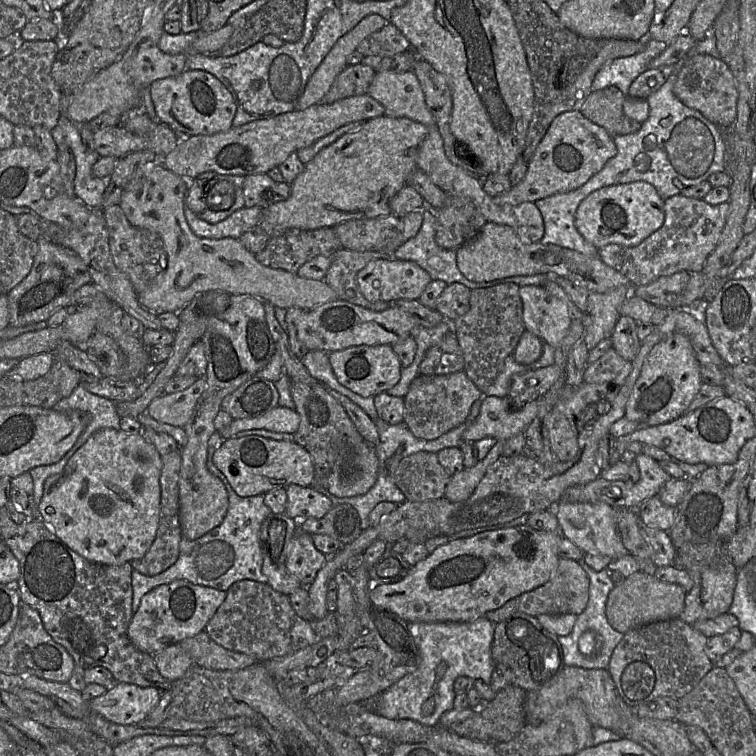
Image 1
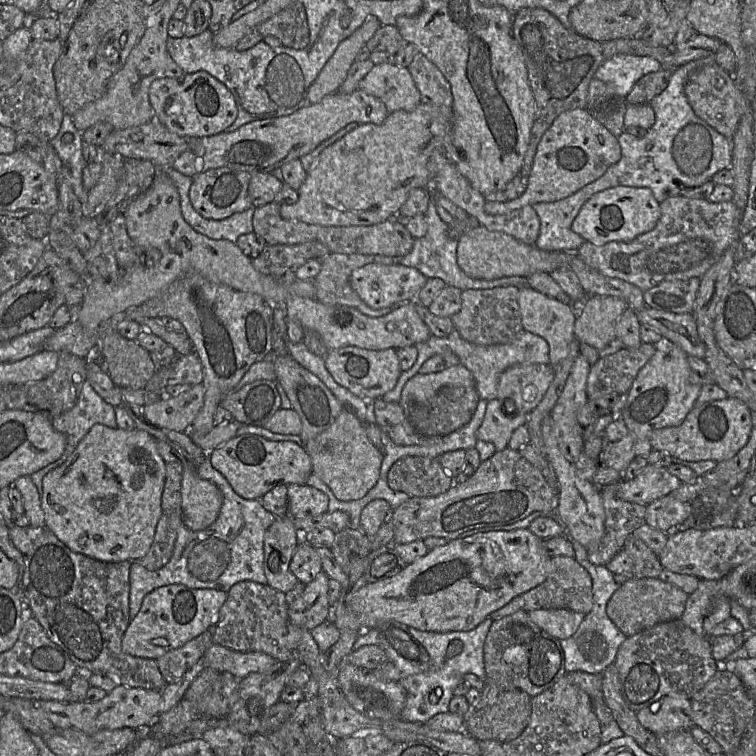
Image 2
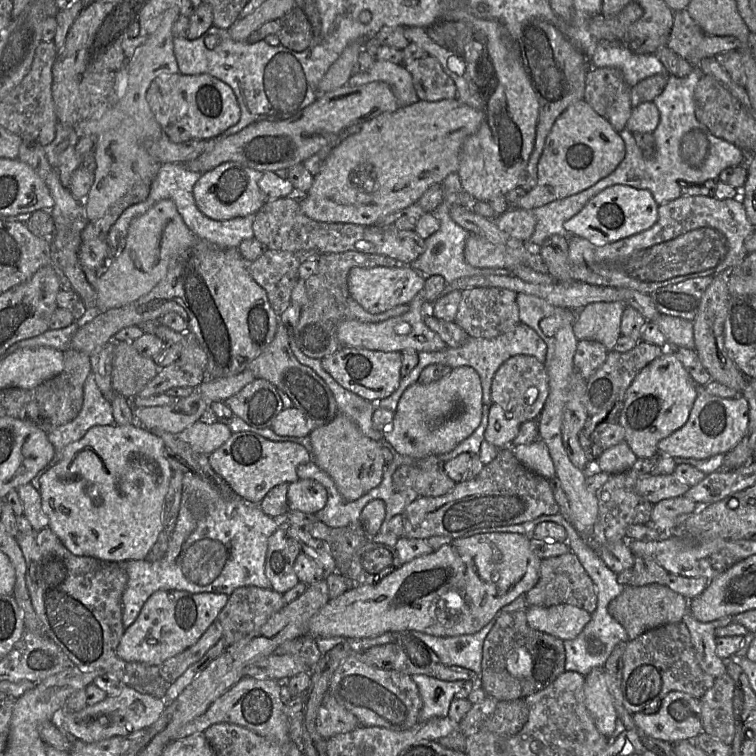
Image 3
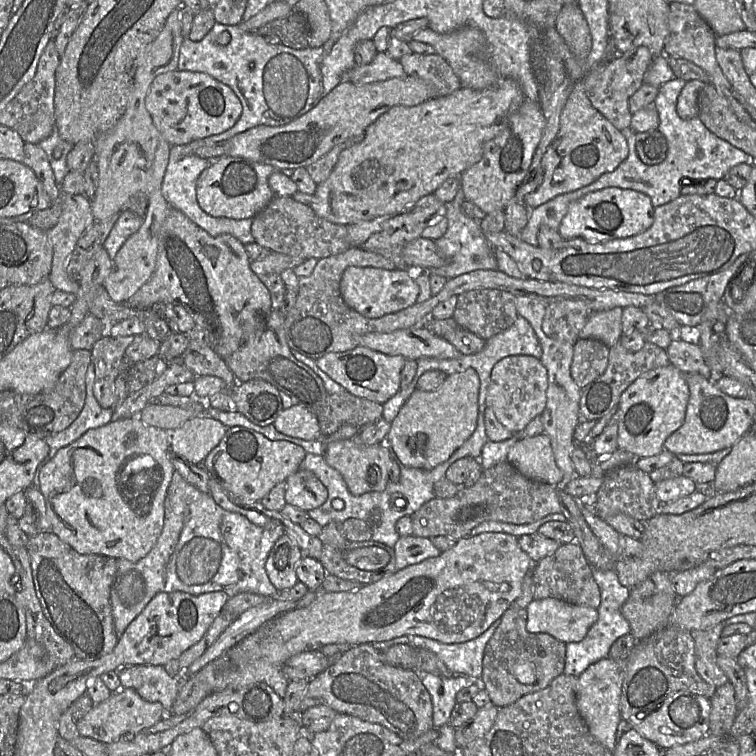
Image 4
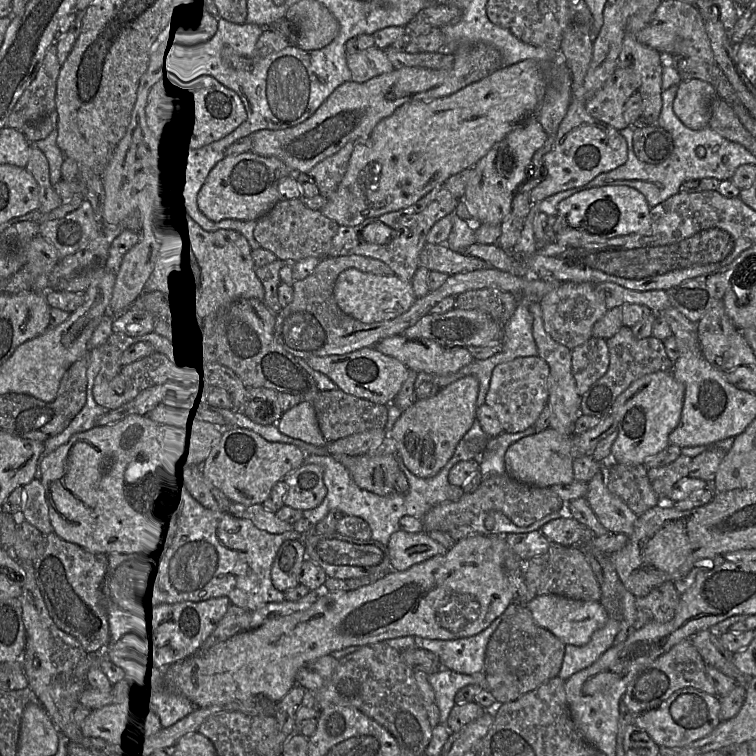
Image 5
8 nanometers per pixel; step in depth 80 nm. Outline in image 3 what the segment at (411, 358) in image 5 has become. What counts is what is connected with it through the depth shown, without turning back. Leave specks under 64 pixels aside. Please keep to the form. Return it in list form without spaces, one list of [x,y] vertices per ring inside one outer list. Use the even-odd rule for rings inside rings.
[[[415,297],[409,303],[409,310],[404,314],[378,323],[361,322],[358,320],[342,321],[337,327],[337,339],[342,347],[357,347],[383,352],[403,352],[414,350],[416,352],[433,352],[446,349],[447,344],[441,337],[432,331],[424,322],[423,317],[430,312],[433,303],[420,297]]]

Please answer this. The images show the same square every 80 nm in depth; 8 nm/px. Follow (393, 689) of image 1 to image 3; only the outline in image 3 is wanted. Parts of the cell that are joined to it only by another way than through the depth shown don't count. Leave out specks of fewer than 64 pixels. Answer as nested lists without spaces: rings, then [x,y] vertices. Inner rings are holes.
[[[494,617],[486,626],[474,634],[455,637],[437,637],[419,631],[410,633],[427,645],[446,666],[460,666],[482,674],[484,640],[496,623]],[[424,674],[412,675],[423,702],[419,713],[419,722],[431,718],[447,717],[450,703],[466,681],[445,681]]]

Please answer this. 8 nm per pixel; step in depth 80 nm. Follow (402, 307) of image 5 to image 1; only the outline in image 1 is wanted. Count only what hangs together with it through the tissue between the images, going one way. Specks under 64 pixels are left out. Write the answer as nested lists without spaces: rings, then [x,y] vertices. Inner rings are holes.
[[[372,260],[358,272],[356,283],[370,302],[417,300],[432,281],[427,271],[410,260]]]

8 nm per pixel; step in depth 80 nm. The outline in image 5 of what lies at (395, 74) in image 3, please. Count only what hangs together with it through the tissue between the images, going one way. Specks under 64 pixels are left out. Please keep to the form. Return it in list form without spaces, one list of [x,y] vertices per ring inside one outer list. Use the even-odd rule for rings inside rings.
[[[378,47],[348,53],[347,65],[351,71],[352,81],[357,83],[366,82],[395,69],[385,50]]]

